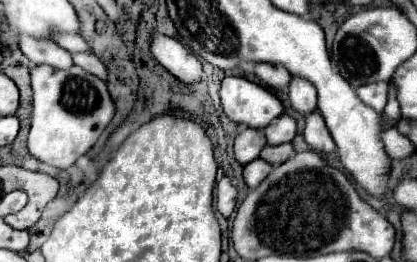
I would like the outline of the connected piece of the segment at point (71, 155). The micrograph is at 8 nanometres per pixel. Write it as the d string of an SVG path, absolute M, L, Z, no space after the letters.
M34 65L30 67L30 85L34 91L34 113L32 113L32 127L28 135L28 149L36 159L44 163L58 169L68 169L70 165L76 163L78 157L82 157L92 149L100 133L114 117L114 103L110 101L106 83L76 65L72 65L68 71L54 69L50 65Z

